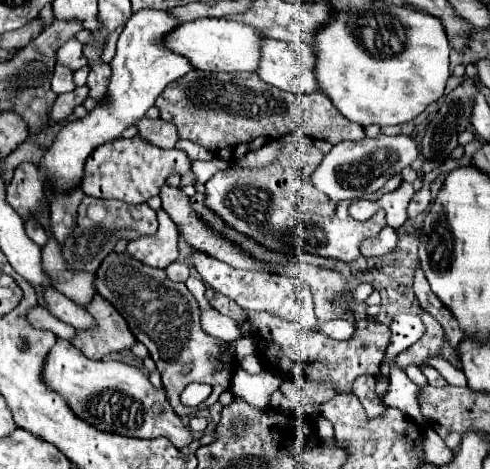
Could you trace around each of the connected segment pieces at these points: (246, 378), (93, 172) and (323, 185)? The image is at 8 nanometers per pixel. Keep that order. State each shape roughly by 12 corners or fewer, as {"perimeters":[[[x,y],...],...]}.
{"perimeters":[[[264,369],[234,371],[232,393],[256,407],[270,407],[282,377]],[[112,139],[86,159],[82,191],[144,203],[168,175],[190,171],[182,149]],[[408,135],[340,141],[312,181],[334,203],[362,199],[412,165]]]}

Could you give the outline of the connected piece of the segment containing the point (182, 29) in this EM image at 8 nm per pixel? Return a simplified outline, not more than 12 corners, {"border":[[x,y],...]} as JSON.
{"border":[[194,19],[162,37],[200,71],[256,71],[258,31]]}

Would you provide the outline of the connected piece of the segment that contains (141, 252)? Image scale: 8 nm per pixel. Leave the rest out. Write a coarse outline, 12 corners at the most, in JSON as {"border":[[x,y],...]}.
{"border":[[160,207],[158,233],[128,243],[126,253],[150,267],[178,257],[178,227]]}

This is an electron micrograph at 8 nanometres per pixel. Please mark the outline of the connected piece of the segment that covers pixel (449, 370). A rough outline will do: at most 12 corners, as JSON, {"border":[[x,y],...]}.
{"border":[[442,357],[428,359],[448,384],[468,387],[463,371]]}

